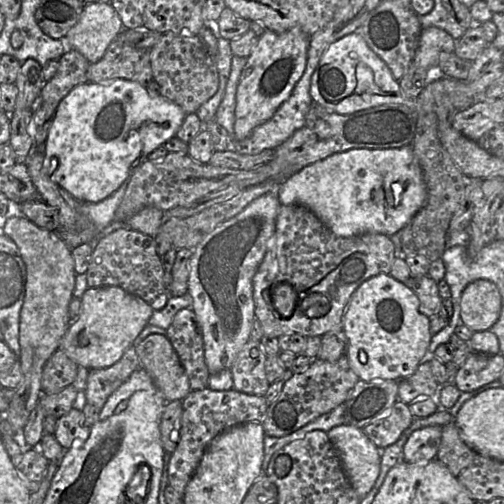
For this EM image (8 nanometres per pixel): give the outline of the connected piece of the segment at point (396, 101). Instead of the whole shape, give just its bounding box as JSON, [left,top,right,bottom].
[309,32,416,114]

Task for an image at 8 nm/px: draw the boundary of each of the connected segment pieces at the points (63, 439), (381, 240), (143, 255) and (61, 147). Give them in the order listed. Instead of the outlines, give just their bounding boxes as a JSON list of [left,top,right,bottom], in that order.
[[54,403,90,449],[252,204,395,338],[86,228,175,310],[42,79,185,203]]

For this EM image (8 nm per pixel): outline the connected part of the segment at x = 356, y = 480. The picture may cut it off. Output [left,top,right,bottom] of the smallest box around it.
[327,424,380,499]

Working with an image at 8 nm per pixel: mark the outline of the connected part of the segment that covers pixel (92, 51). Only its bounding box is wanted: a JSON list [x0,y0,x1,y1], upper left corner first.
[65,1,122,64]

